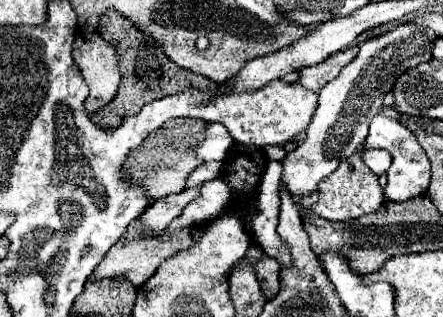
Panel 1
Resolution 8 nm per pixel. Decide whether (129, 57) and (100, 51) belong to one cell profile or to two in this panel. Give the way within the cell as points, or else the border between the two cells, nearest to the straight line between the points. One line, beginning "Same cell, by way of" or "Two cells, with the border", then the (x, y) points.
Two cells, with the border (91, 115), (99, 112), (116, 97), (121, 80), (120, 57), (118, 56), (117, 45), (104, 40), (97, 31)

